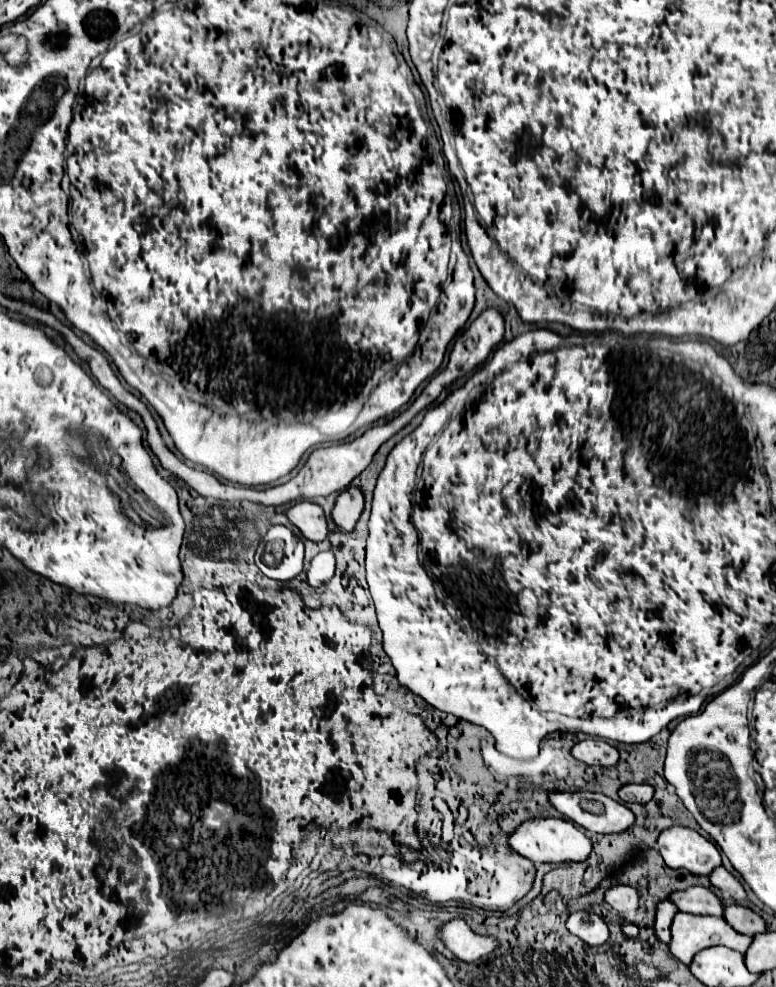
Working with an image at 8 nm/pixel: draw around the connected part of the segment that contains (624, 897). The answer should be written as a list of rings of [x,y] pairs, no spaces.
[[[613,886],[605,892],[605,902],[611,910],[625,916],[639,908],[639,894],[631,886]]]

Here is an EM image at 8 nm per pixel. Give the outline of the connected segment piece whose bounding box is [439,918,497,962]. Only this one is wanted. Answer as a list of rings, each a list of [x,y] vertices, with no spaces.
[[[455,918],[447,922],[439,930],[439,934],[445,946],[463,962],[473,962],[485,954],[491,954],[497,948],[495,938],[475,934],[463,918]]]

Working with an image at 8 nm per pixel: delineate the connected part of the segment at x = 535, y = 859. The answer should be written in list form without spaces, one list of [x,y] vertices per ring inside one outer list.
[[[531,818],[531,820],[525,820],[523,824],[517,826],[515,832],[509,834],[507,844],[513,852],[521,854],[523,858],[531,860],[533,864],[539,864],[539,862],[551,862],[551,864],[581,862],[591,854],[589,836],[585,836],[573,822],[563,820],[563,818]]]

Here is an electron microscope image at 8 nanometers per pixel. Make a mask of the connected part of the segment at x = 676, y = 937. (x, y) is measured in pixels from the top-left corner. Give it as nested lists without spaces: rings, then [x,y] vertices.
[[[677,912],[671,924],[669,950],[679,962],[691,964],[693,956],[705,948],[727,946],[731,950],[745,952],[751,940],[751,936],[735,932],[723,918]]]

